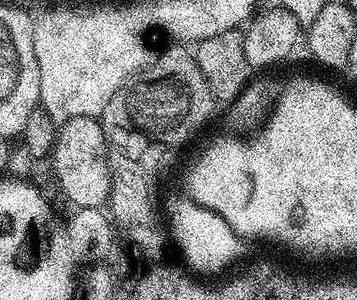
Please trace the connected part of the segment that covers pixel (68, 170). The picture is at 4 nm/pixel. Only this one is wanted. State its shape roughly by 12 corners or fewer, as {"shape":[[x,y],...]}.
{"shape":[[98,118],[60,122],[53,173],[70,206],[101,209],[113,176]]}

